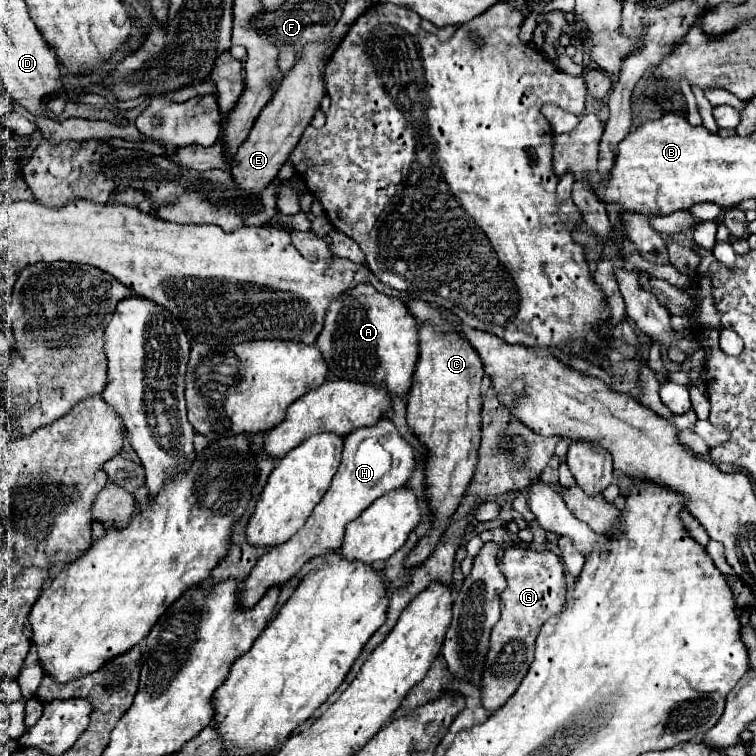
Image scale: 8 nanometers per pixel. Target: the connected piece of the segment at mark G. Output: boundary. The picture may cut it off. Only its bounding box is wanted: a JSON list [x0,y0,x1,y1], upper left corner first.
[481,546,567,712]

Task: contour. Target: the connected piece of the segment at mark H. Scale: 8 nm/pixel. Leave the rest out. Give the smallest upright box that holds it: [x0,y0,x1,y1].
[241,418,415,608]

